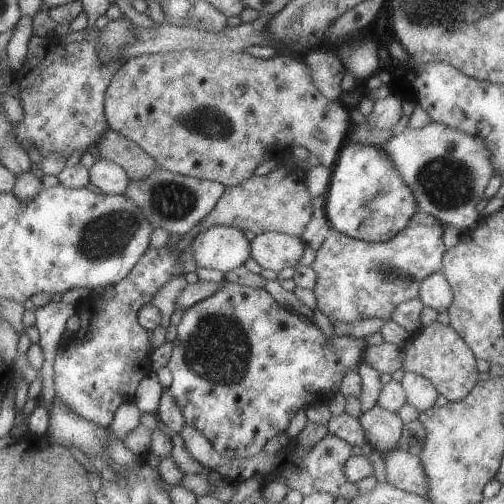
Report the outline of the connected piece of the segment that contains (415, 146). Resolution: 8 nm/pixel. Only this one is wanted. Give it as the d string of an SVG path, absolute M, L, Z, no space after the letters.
M433 122L421 130L397 128L380 146L387 158L391 158L399 178L411 188L419 211L431 214L443 226L453 225L460 230L476 226L481 217L475 206L483 200L483 190L495 174L489 150L479 136Z

